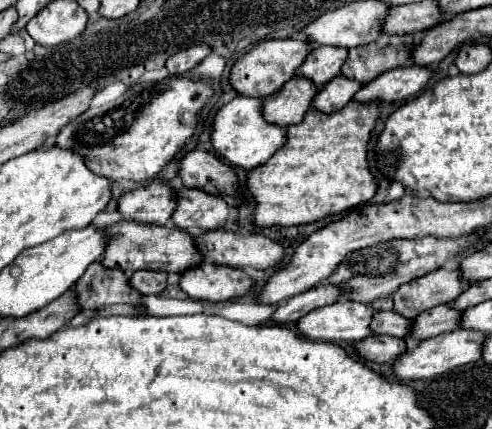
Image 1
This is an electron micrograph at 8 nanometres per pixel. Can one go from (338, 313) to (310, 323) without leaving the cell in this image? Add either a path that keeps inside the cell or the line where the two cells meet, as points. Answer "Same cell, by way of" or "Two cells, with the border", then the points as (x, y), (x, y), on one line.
Same cell, by way of (313, 321)

